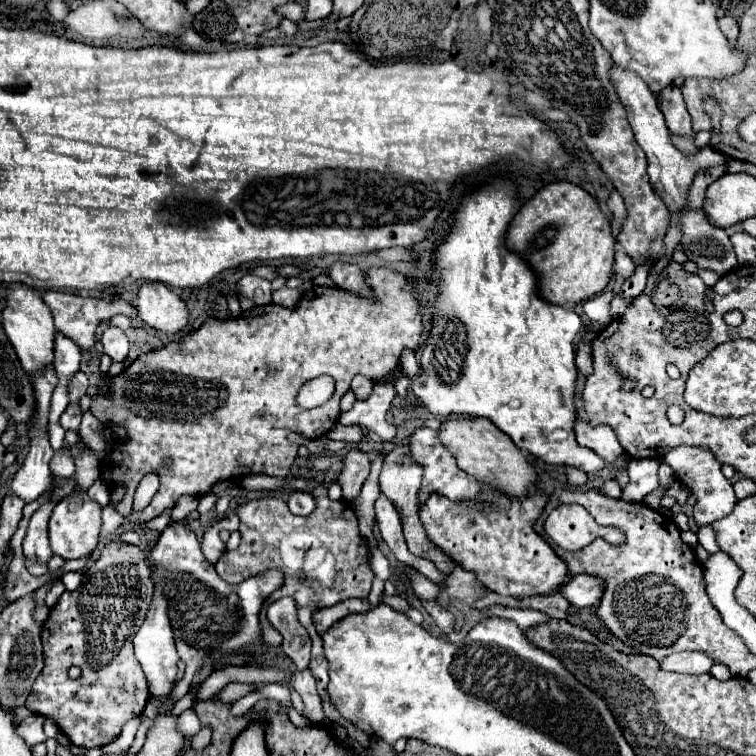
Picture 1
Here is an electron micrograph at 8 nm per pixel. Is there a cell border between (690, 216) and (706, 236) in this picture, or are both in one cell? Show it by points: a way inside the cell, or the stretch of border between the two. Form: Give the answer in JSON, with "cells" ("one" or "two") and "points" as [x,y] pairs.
{"cells":"one","points":[[693,230]]}

